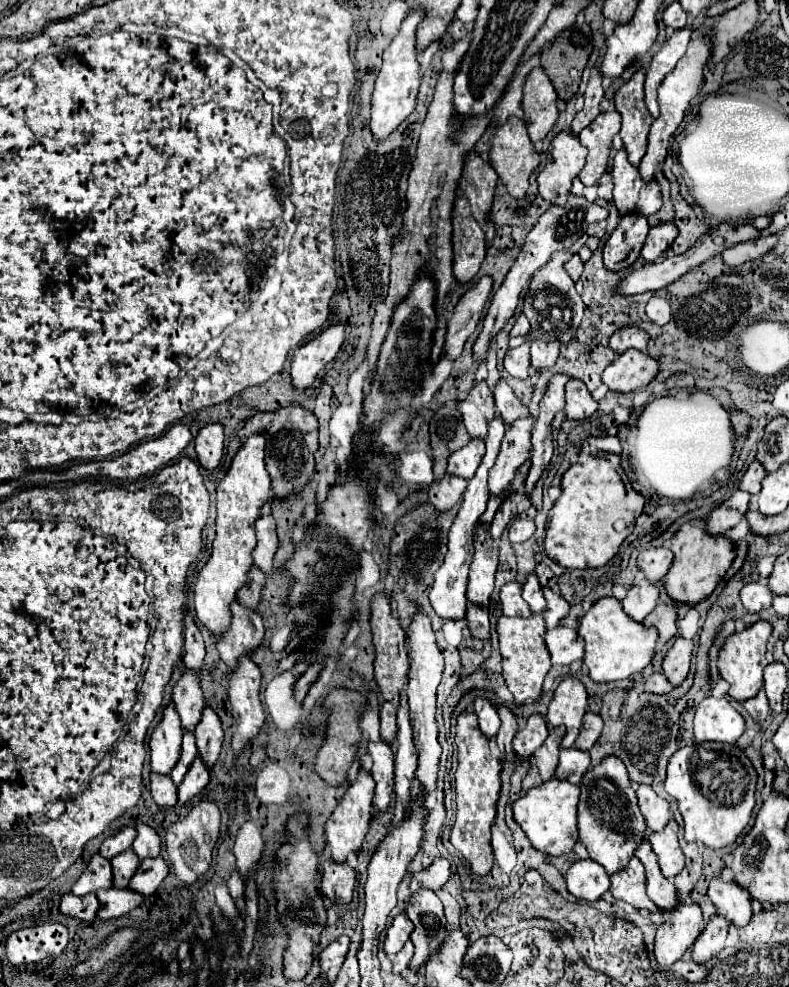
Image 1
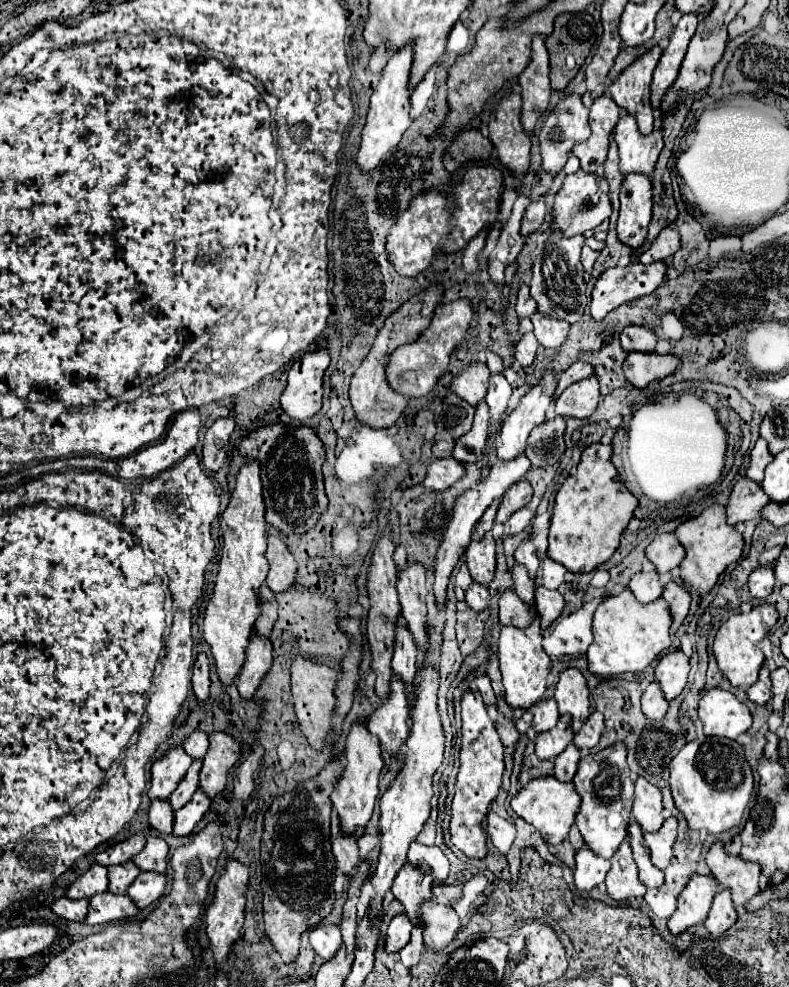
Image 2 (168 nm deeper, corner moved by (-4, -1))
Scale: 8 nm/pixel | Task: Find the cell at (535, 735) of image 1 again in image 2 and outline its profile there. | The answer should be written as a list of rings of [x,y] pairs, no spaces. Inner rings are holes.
[[[541,698],[535,706],[527,708],[523,718],[519,718],[517,730],[521,734],[529,734],[531,730],[535,730],[535,734],[545,732],[549,728],[553,728],[559,720],[559,712],[557,712],[557,702],[553,698]]]

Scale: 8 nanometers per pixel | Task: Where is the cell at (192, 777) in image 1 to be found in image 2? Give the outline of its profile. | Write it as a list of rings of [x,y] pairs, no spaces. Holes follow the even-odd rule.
[[[197,790],[193,794],[191,802],[175,812],[175,822],[173,822],[173,832],[171,834],[173,836],[189,836],[195,830],[195,824],[209,810],[209,804],[211,804],[211,800],[201,790]]]

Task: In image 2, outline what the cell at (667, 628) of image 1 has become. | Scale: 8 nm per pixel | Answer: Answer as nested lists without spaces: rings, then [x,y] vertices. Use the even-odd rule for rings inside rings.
[[[669,582],[665,584],[663,590],[663,598],[669,602],[671,606],[671,616],[673,616],[673,626],[679,626],[687,612],[689,612],[689,604],[691,604],[691,594],[687,590],[687,586],[677,584],[677,582]]]

